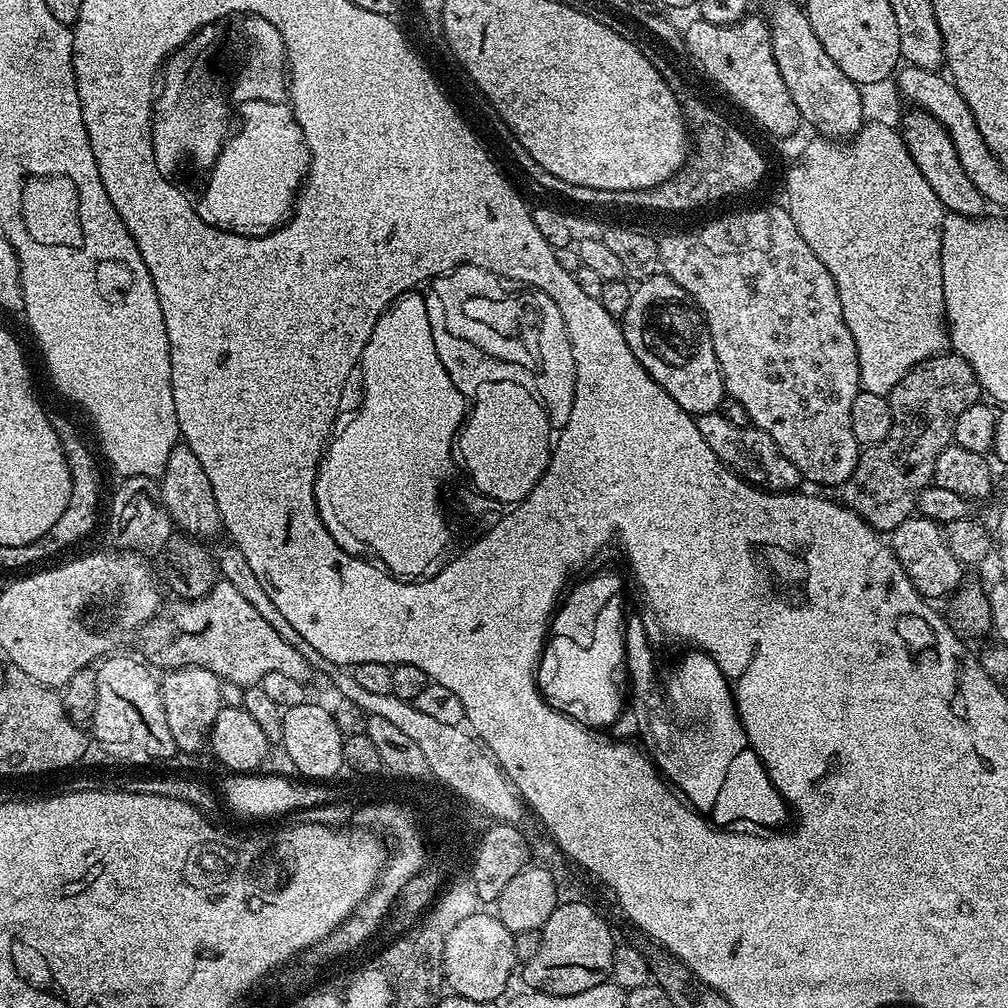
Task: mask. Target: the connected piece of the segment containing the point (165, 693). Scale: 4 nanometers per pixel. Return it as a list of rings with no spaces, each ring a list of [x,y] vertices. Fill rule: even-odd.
[[[190,666],[165,671],[159,677],[162,694],[162,710],[166,710],[166,723],[170,726],[170,734],[174,737],[177,749],[183,752],[196,752],[209,743],[212,727],[218,718],[225,693],[220,691],[221,679],[210,670]]]

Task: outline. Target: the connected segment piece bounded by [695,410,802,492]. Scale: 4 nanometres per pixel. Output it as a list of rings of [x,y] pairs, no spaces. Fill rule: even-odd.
[[[719,410],[697,416],[695,421],[710,450],[714,450],[716,457],[741,480],[747,480],[749,484],[763,488],[765,492],[791,492],[801,487],[802,477],[798,466],[794,466],[794,462],[790,462],[790,458],[786,458],[782,450],[778,450],[778,446],[774,446],[774,438],[770,438],[770,434],[766,434],[761,428],[734,426],[726,422]]]

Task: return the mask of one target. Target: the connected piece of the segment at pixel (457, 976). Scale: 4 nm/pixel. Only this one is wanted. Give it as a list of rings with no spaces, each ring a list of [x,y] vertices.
[[[496,917],[495,920],[477,920],[465,918],[445,948],[444,960],[448,967],[444,971],[444,980],[453,993],[462,998],[474,998],[474,1002],[487,1000],[499,1001],[507,990],[507,980],[517,971],[518,961],[514,954],[516,937]]]

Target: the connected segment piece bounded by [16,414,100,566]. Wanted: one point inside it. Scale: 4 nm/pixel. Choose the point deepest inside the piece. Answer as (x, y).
(79, 519)

